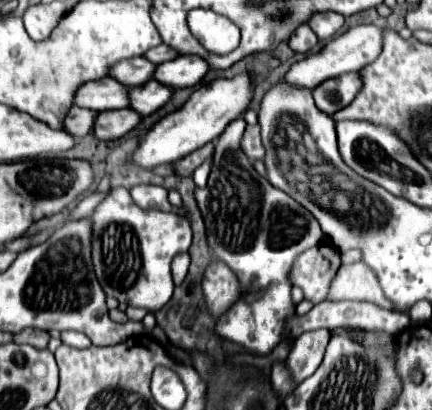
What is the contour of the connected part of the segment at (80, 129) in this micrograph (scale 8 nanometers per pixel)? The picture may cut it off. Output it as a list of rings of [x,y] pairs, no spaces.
[[[72,107],[68,111],[68,117],[64,117],[64,129],[68,129],[68,133],[72,133],[74,137],[84,137],[86,133],[92,131],[94,117],[96,117],[96,111]]]

